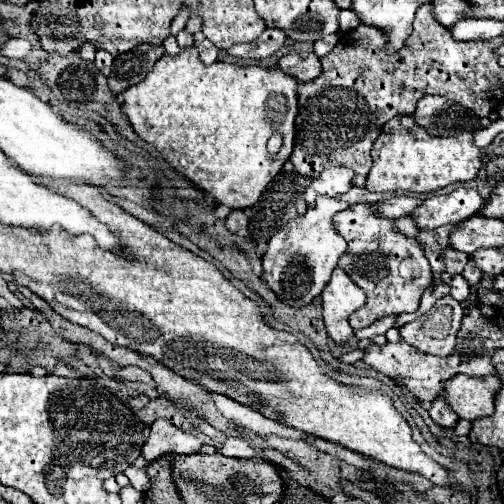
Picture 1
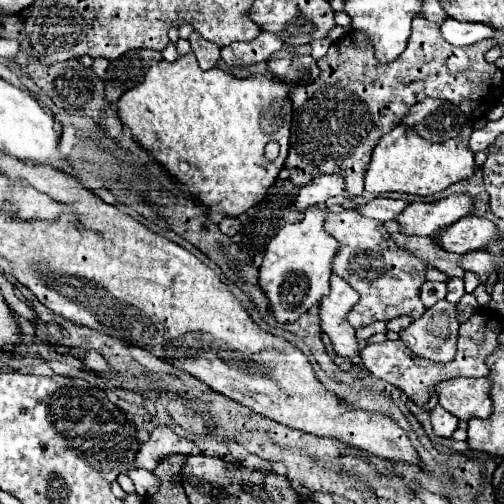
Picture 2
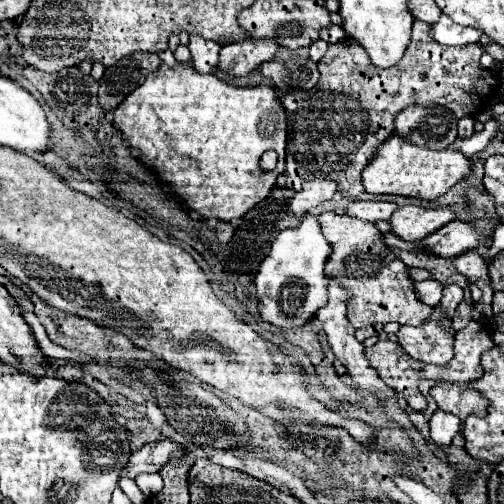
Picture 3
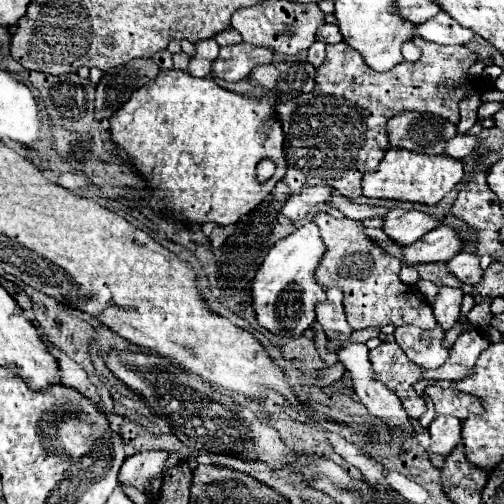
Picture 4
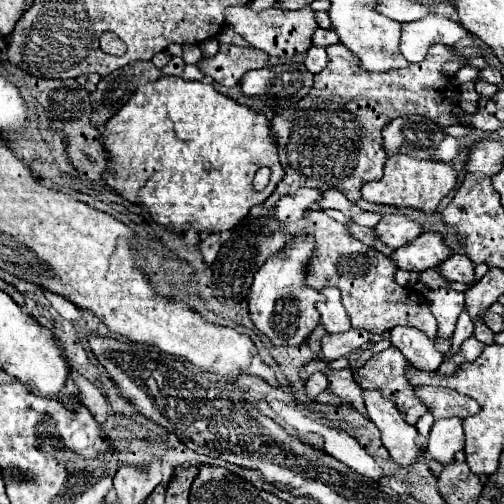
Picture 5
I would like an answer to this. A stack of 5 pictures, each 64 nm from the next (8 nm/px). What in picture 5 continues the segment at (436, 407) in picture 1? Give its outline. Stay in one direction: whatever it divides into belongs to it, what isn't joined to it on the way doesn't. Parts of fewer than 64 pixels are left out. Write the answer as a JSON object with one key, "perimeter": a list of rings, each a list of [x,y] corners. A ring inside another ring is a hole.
{"perimeter":[[[444,418],[434,422],[428,436],[428,454],[440,464],[452,464],[454,456],[464,448],[464,432],[460,418]]]}

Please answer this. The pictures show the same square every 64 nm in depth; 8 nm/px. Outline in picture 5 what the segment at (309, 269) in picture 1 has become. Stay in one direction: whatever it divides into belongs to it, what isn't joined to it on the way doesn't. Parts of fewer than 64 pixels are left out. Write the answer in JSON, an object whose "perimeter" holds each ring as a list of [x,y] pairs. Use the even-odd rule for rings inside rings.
{"perimeter":[[[312,236],[296,238],[290,248],[282,248],[272,258],[268,258],[268,262],[254,276],[248,298],[250,320],[264,336],[270,338],[274,346],[302,344],[320,322],[314,304],[322,300],[322,294],[318,290],[304,286],[306,264],[314,252],[312,240],[314,240]]]}

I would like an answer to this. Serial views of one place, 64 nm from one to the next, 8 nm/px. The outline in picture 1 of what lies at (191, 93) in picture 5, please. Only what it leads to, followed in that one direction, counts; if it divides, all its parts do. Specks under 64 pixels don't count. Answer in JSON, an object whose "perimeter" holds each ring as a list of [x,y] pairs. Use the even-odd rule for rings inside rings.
{"perimeter":[[[192,46],[180,50],[176,56],[164,54],[140,84],[128,88],[122,94],[122,112],[134,132],[144,142],[150,142],[178,174],[186,176],[200,190],[212,196],[216,204],[228,206],[230,210],[246,210],[256,204],[264,188],[274,180],[292,152],[294,120],[298,114],[296,88],[298,82],[278,68],[238,68],[224,62],[204,66],[198,58],[198,50]],[[274,132],[280,132],[284,140],[278,154],[270,154],[266,150],[266,142]]]}

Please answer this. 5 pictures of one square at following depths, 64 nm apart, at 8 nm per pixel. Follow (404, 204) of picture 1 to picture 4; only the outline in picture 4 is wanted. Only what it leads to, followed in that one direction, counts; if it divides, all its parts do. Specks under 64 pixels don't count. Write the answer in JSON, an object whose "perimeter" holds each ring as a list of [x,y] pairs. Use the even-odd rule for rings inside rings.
{"perimeter":[[[332,194],[330,200],[326,200],[326,204],[338,208],[346,218],[352,220],[364,220],[364,218],[372,218],[372,216],[384,216],[388,210],[380,208],[380,206],[364,206],[364,204],[354,204],[348,198],[340,196],[340,194]]]}

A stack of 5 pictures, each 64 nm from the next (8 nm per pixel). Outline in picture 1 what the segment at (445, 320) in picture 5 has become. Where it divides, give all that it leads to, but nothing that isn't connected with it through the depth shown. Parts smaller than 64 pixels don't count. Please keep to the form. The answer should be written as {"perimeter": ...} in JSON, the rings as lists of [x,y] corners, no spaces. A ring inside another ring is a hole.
{"perimeter":[[[454,276],[452,278],[452,282],[450,282],[450,296],[454,298],[454,300],[466,300],[468,298],[468,294],[470,294],[470,288],[468,288],[468,282],[464,280],[464,276]]]}

